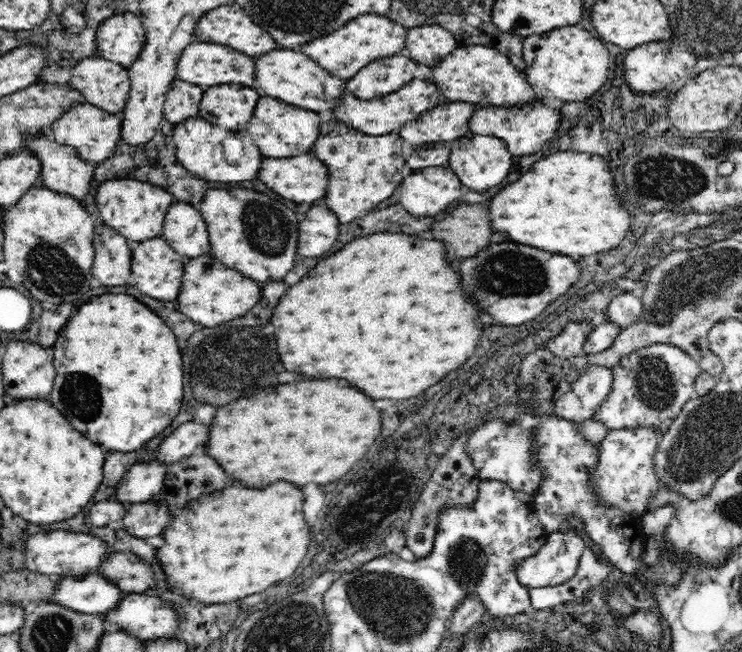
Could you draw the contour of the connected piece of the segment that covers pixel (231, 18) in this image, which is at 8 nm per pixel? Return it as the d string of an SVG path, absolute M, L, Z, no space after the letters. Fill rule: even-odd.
M220 6L206 11L195 21L194 36L197 41L230 46L248 56L266 54L266 50L276 48L274 40L262 34L238 6Z

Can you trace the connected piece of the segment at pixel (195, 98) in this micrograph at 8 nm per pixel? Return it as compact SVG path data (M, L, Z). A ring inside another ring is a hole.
M175 79L166 93L163 118L176 125L190 117L196 117L202 100L203 87Z

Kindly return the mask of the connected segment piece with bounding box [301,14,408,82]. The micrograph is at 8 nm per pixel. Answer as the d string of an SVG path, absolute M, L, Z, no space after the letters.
M361 14L341 26L334 34L316 38L314 42L301 45L301 51L308 54L318 66L328 70L332 76L349 81L362 67L377 58L384 58L405 52L406 27L394 22L388 16Z

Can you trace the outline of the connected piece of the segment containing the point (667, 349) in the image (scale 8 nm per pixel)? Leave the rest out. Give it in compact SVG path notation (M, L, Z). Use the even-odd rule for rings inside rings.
M665 343L638 347L624 355L618 365L611 368L609 393L594 410L593 420L610 430L638 429L647 426L662 436L668 424L682 412L682 408L695 398L694 383L702 370L698 362L685 350Z

